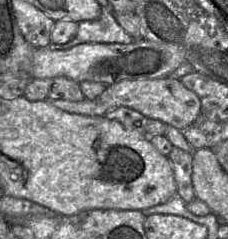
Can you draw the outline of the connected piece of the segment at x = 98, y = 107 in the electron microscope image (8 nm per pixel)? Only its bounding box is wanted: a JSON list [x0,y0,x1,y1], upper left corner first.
[53,77,201,131]

